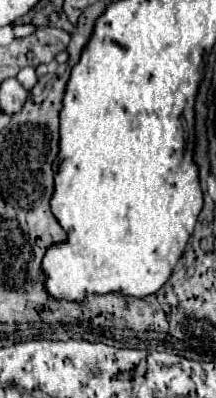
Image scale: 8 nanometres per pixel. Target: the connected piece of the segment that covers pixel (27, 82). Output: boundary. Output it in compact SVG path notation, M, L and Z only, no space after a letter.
M23 67L21 71L19 71L19 75L17 75L17 79L19 79L19 83L29 91L29 89L33 89L33 85L37 83L37 75L35 75L35 69L33 67Z

